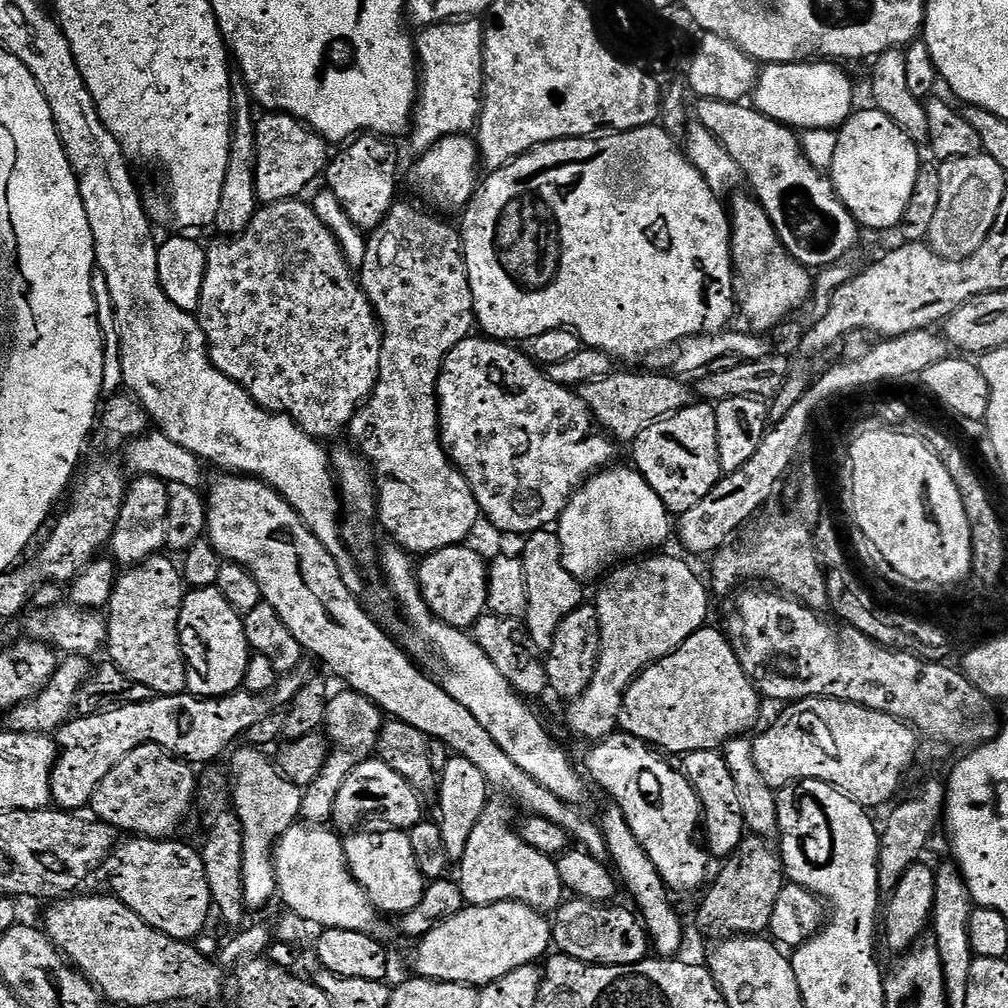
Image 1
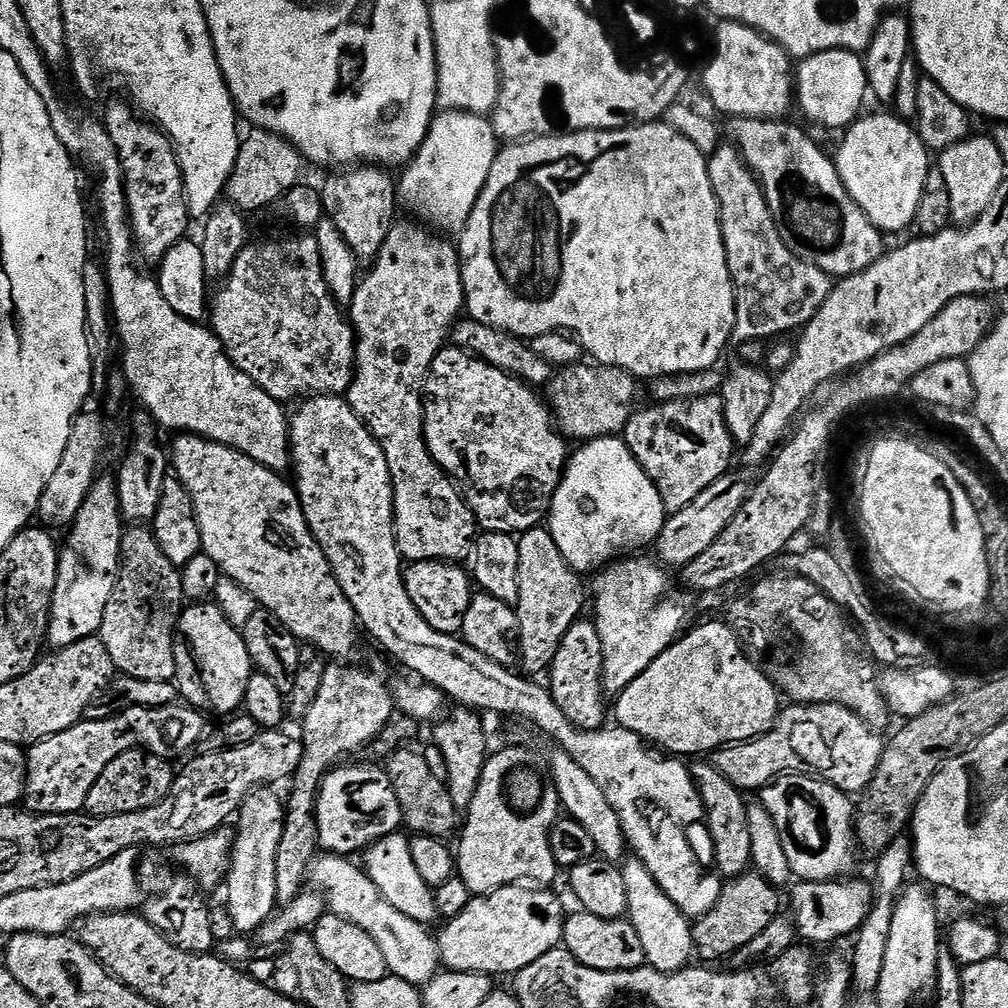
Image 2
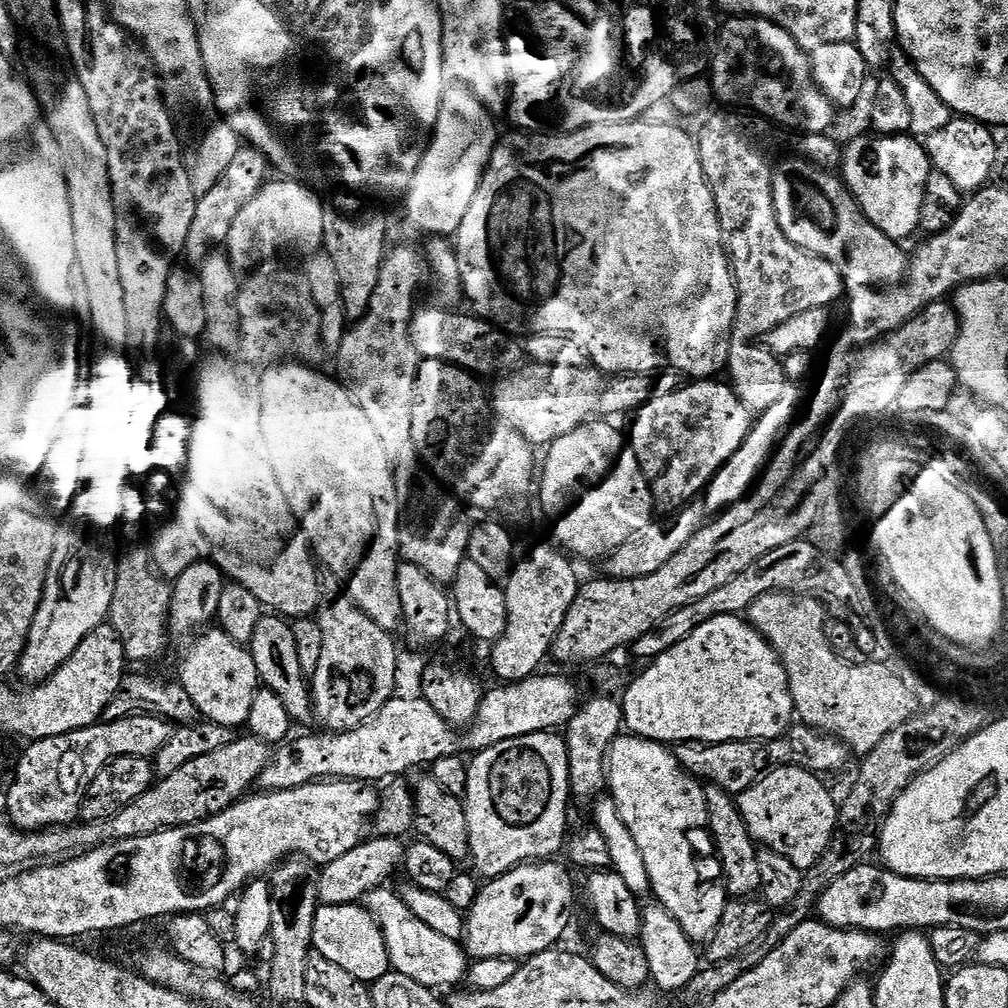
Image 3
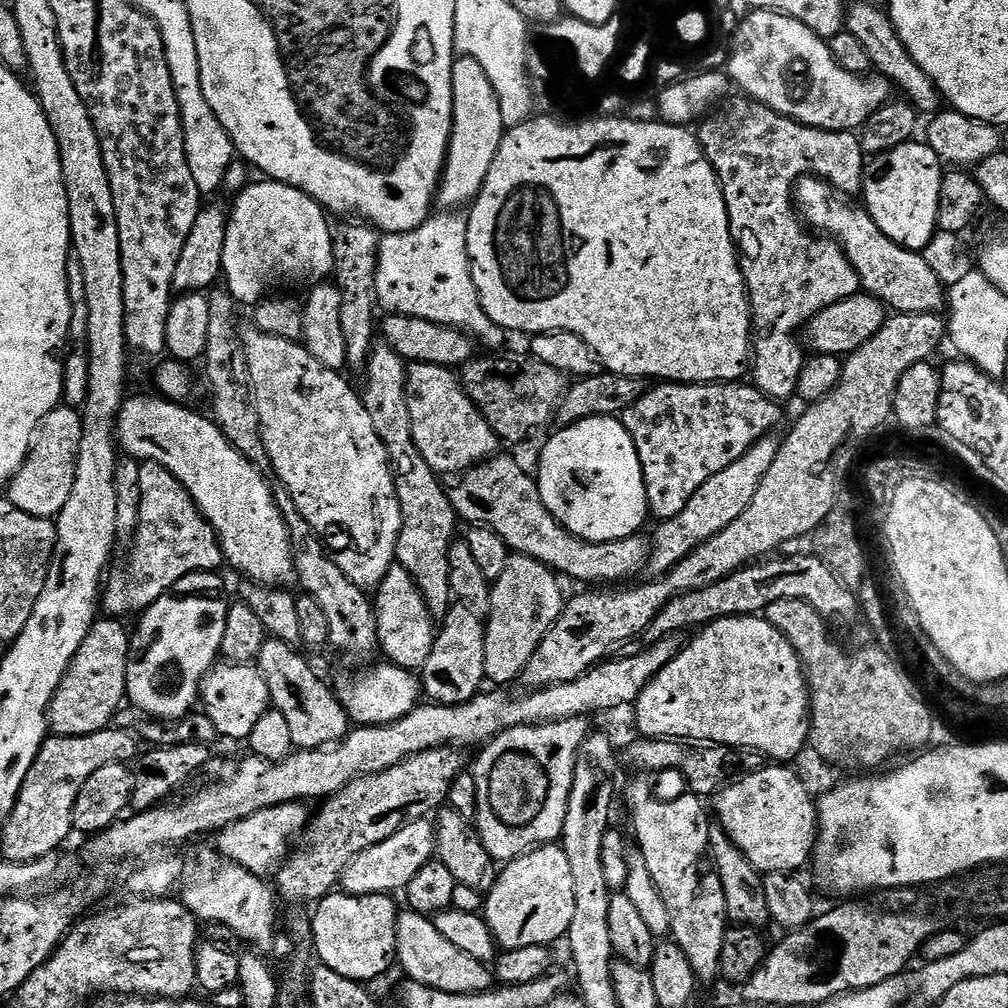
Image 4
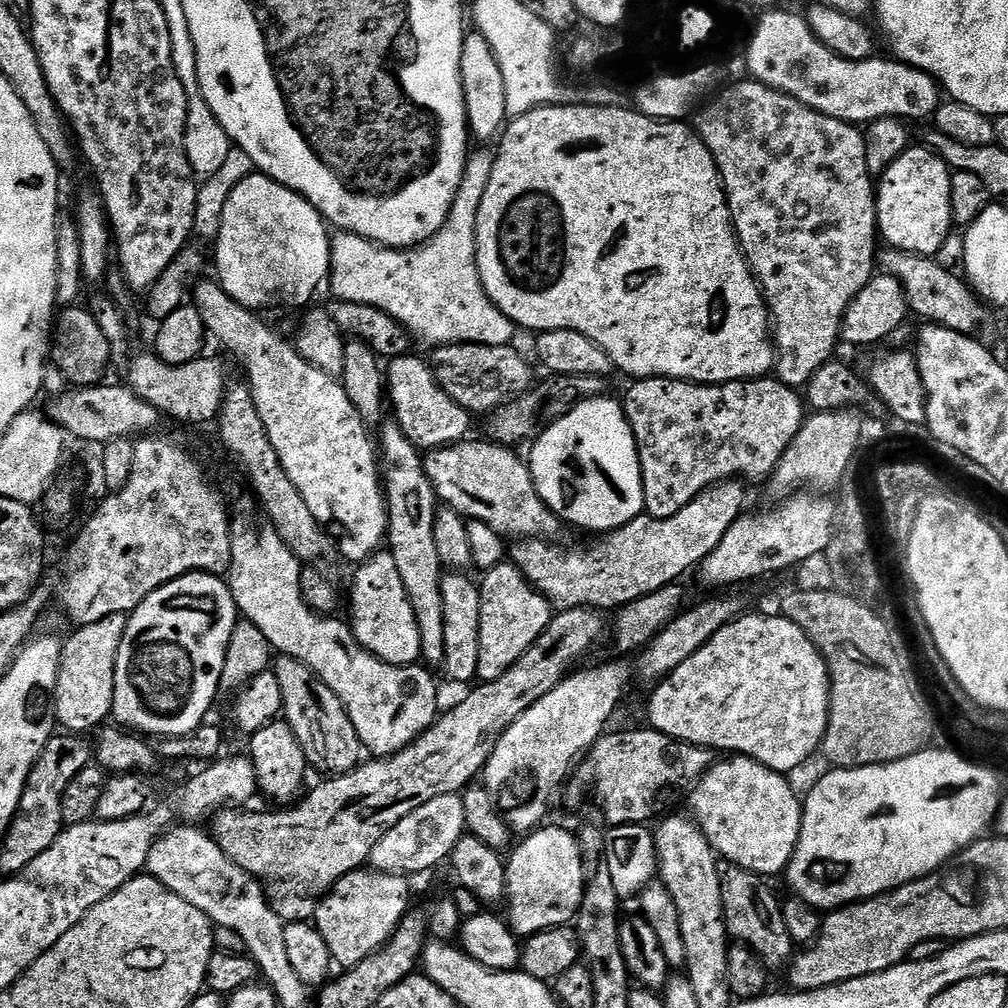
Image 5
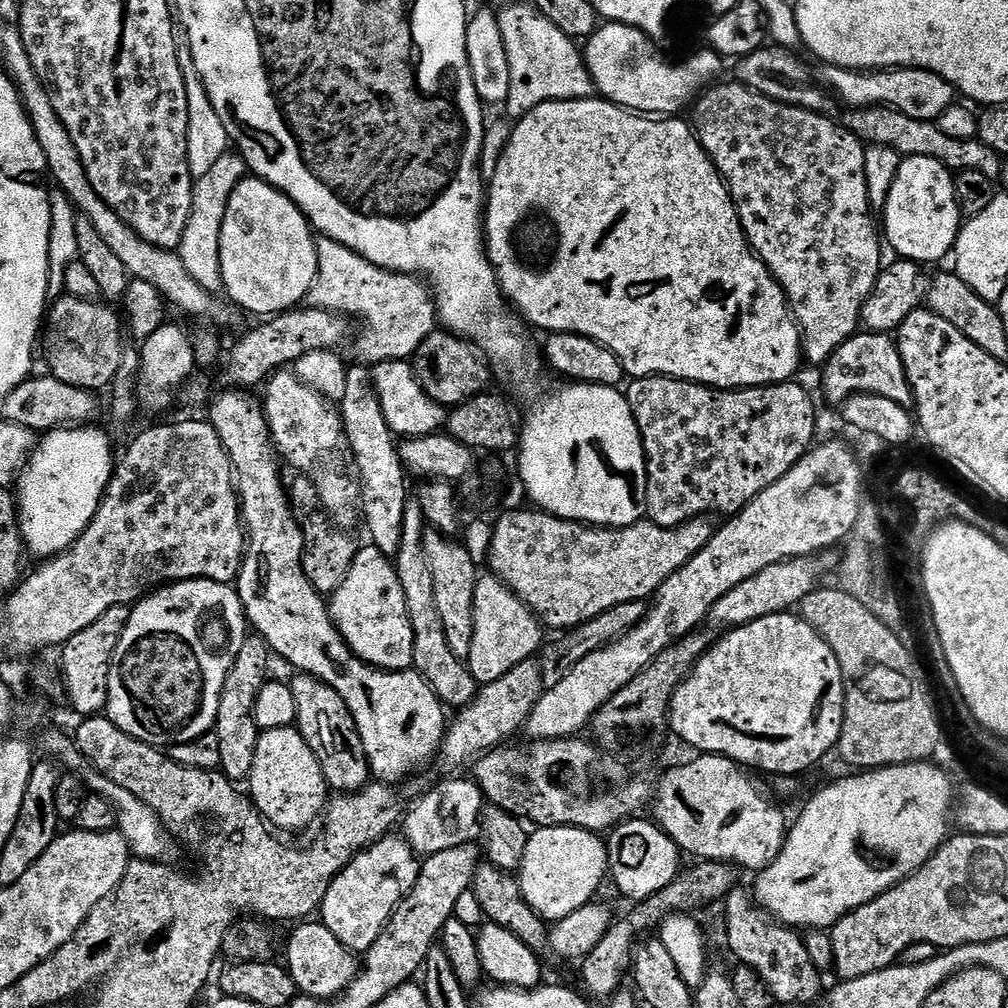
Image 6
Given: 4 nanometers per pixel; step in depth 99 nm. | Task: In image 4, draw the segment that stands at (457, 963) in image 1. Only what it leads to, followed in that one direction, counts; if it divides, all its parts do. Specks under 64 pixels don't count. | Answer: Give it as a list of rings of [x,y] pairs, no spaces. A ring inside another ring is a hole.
[[[559,843],[545,844],[525,852],[517,860],[507,861],[496,877],[496,885],[487,893],[482,915],[497,945],[504,950],[539,944],[552,946],[555,940],[563,941],[574,918],[574,877],[570,874],[570,858],[566,858],[563,847]]]

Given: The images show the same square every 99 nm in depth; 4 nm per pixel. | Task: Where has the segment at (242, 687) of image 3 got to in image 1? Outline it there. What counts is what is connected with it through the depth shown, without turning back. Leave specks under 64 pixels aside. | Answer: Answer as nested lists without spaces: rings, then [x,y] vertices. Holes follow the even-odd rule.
[[[216,587],[193,588],[185,595],[180,611],[180,649],[184,655],[184,665],[188,668],[187,691],[191,695],[215,698],[241,691],[250,655],[244,618],[234,610],[234,606],[230,606],[230,602],[226,602],[226,598],[222,598]]]

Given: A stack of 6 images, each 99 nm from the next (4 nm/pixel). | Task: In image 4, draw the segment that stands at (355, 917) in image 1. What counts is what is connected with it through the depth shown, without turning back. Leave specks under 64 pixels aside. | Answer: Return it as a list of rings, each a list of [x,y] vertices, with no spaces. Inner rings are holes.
[[[404,910],[396,918],[396,955],[398,964],[404,967],[404,976],[417,980],[434,990],[446,990],[454,994],[463,992],[487,992],[493,987],[494,976],[483,960],[470,958],[458,946],[438,934],[435,923],[420,912]]]

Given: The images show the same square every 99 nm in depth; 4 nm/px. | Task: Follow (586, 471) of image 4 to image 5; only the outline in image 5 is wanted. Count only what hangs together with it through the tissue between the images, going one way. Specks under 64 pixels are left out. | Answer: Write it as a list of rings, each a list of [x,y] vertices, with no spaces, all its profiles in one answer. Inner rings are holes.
[[[608,399],[584,400],[566,415],[558,417],[531,441],[532,453],[526,456],[526,463],[532,470],[532,481],[542,502],[546,502],[548,509],[559,516],[565,525],[589,528],[596,532],[592,534],[613,532],[644,512],[644,487],[636,439],[624,417],[621,401]]]

